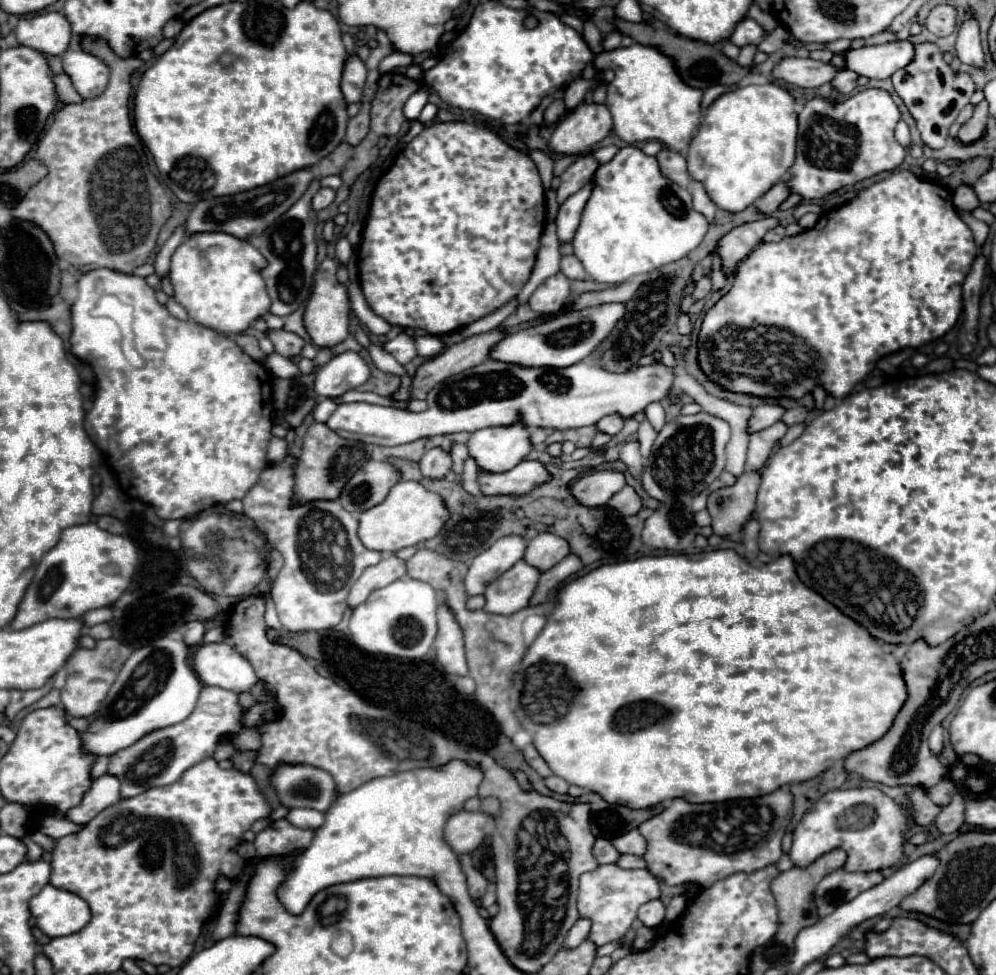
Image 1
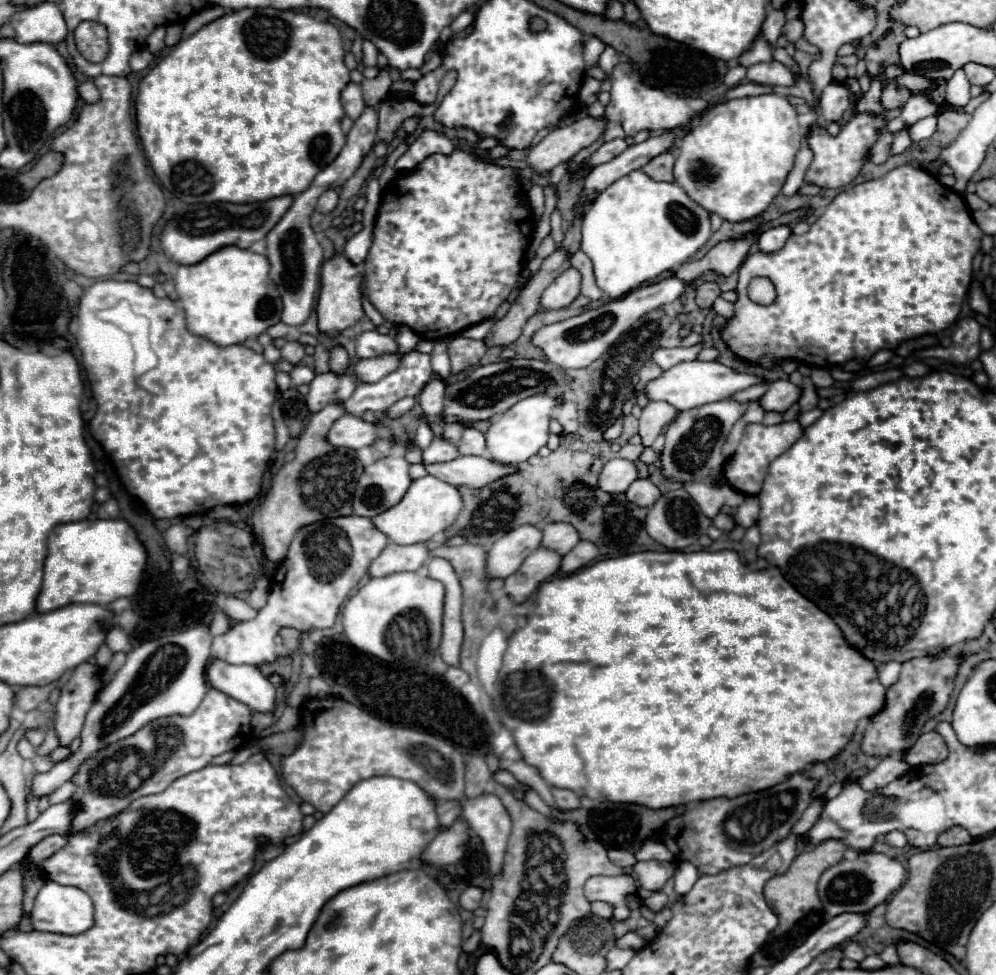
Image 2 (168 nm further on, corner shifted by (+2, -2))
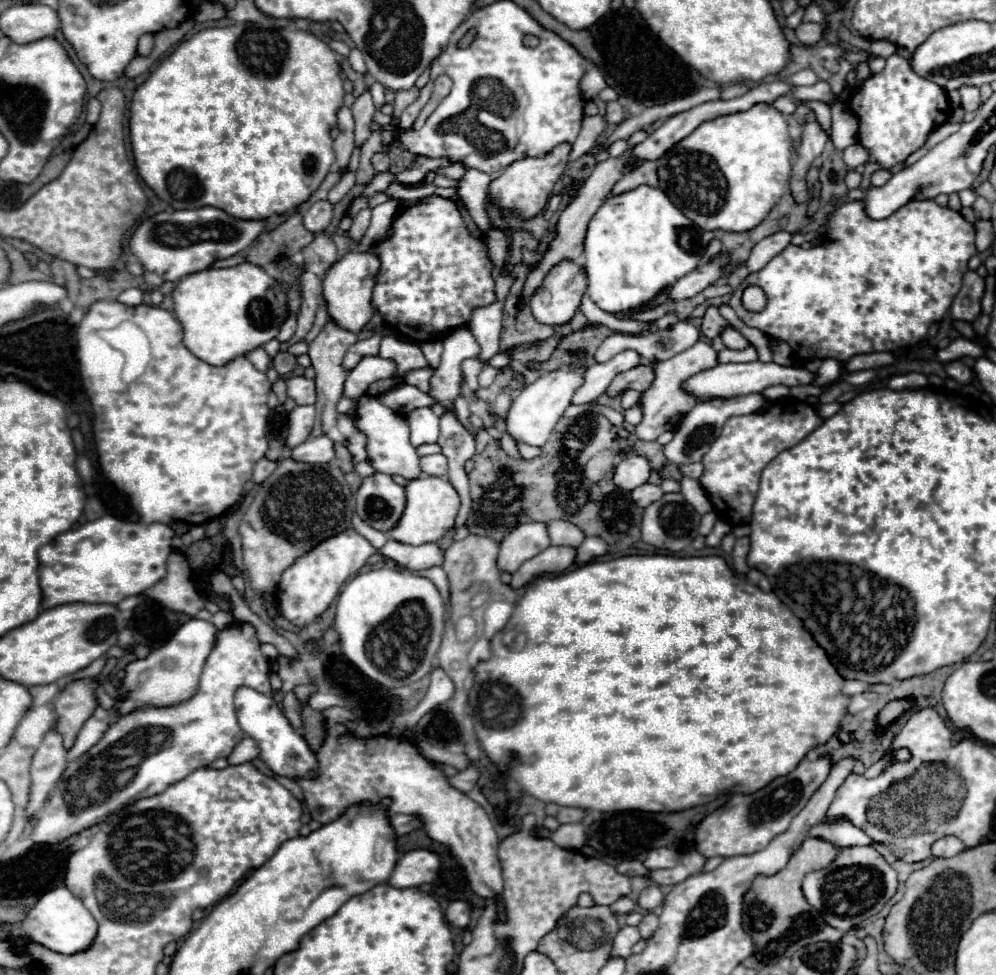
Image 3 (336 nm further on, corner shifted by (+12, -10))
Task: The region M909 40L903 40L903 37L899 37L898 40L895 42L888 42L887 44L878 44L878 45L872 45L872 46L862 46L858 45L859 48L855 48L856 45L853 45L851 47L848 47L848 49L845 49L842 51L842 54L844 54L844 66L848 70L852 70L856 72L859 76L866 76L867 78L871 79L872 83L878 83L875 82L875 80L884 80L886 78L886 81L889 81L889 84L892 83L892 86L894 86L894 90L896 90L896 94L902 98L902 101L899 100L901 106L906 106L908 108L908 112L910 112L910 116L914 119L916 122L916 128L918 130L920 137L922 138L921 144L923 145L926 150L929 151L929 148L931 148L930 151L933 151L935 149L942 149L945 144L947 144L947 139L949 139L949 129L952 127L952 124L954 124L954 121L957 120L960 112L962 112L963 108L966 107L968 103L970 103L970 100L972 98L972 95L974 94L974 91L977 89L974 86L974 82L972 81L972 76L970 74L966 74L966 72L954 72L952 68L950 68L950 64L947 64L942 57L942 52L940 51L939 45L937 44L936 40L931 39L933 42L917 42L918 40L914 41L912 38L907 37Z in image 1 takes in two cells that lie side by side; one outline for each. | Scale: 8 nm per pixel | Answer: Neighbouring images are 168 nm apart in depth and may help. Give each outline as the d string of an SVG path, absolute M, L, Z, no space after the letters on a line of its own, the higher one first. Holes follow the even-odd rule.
M899 37L895 42L878 44L876 46L858 45L859 48L855 48L856 45L853 45L848 47L848 49L842 51L842 54L844 54L844 66L848 70L856 72L859 76L866 76L871 79L872 83L878 83L875 80L884 80L884 78L886 78L886 81L890 81L893 74L897 70L905 68L914 56L914 40L910 37L907 38L909 40L903 40L903 37Z
M936 40L933 42L914 41L914 56L912 61L897 70L891 77L889 84L892 83L896 94L902 98L899 100L901 106L906 106L910 116L916 122L916 128L920 137L921 144L926 150L933 151L942 149L949 139L949 129L957 120L960 112L966 107L977 89L972 81L972 76L966 72L954 72L942 57L939 45Z

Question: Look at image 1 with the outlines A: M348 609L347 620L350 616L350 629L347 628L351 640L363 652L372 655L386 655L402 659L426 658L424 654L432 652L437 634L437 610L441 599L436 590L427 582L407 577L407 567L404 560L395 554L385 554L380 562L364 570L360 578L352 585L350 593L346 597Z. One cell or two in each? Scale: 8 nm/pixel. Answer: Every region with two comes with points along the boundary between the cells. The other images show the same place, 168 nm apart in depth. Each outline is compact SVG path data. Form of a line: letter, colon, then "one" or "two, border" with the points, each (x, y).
A: two, border (406, 577), (397, 578), (386, 585), (378, 587), (349, 612)

